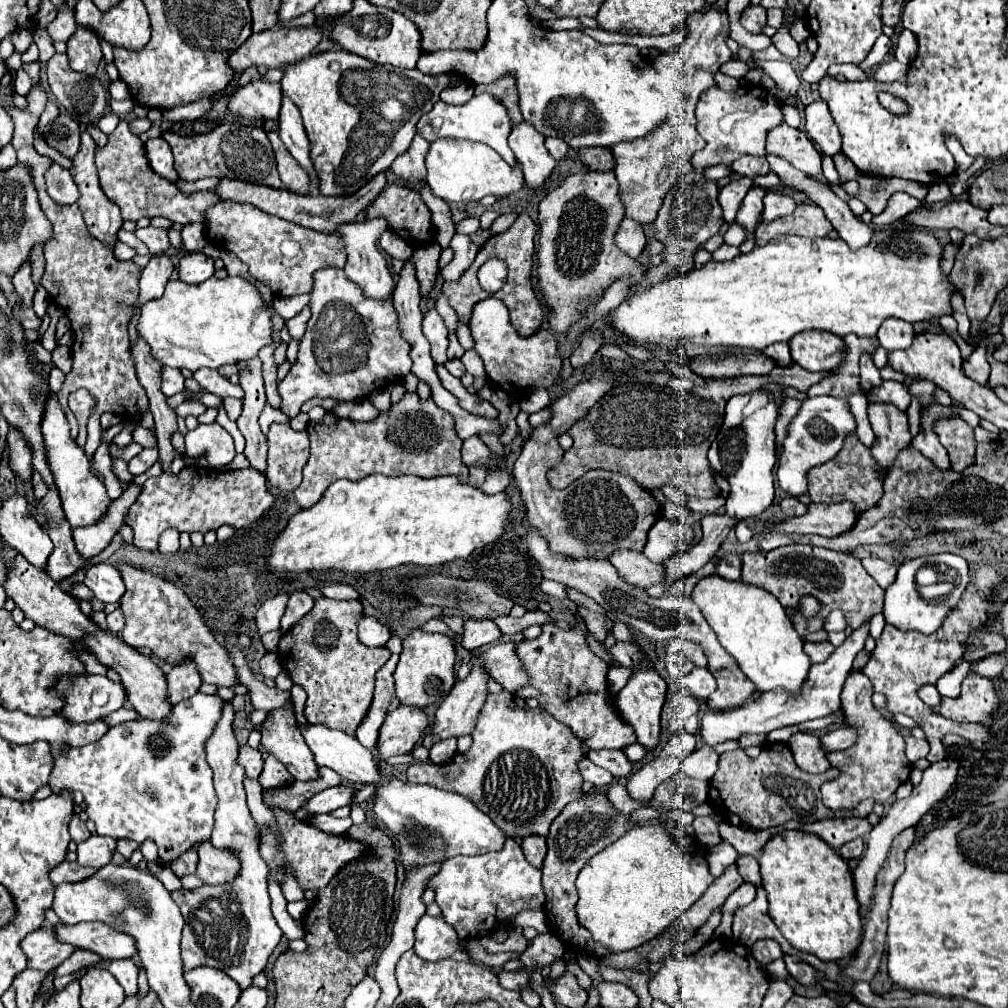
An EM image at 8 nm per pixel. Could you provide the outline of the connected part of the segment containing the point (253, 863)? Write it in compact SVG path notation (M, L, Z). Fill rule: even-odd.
M224 703L222 709L222 719L218 721L214 733L210 735L210 741L206 743L206 761L214 771L214 789L218 795L218 807L216 807L216 823L214 823L214 831L210 837L210 843L216 849L230 849L232 853L236 853L236 857L240 859L240 873L234 881L230 883L222 883L222 885L202 885L198 889L178 889L172 891L174 901L178 901L178 907L184 915L184 931L182 931L182 961L184 961L184 969L196 969L196 967L214 967L220 969L224 973L228 973L238 985L240 989L250 987L252 977L258 975L260 971L264 971L268 957L272 955L274 947L280 943L282 931L276 925L272 911L270 911L270 895L266 889L266 877L268 877L268 865L266 861L262 861L260 855L260 837L258 837L258 829L256 823L250 815L250 809L246 805L246 791L244 791L244 769L236 763L238 757L238 741L234 737L232 731L232 707L230 703Z

